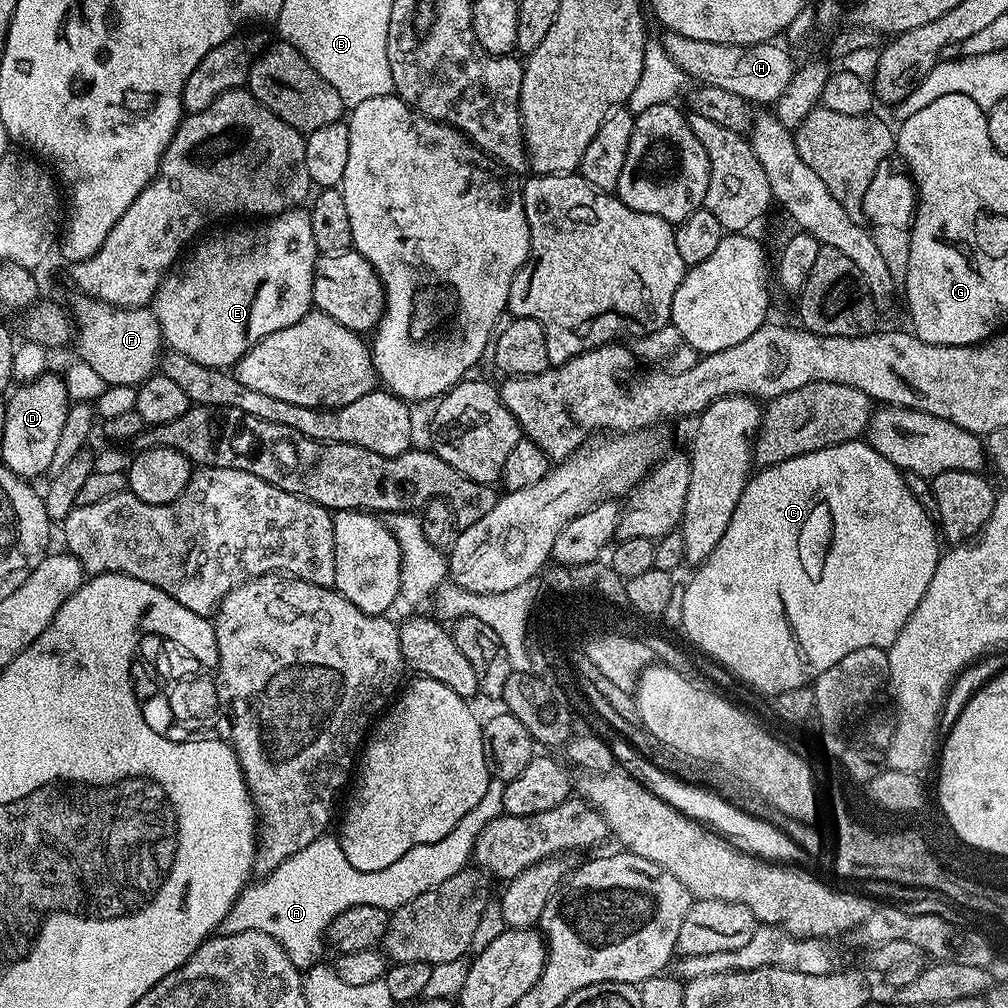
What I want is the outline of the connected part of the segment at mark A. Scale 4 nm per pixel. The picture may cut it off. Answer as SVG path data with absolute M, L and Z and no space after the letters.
M489 779L482 802L478 802L478 806L474 806L474 810L470 810L470 814L466 814L466 818L462 818L462 822L458 822L458 826L454 826L446 838L406 850L406 854L402 854L398 862L386 866L386 870L354 870L354 866L346 862L346 854L342 854L339 839L332 834L322 835L310 842L306 850L286 858L286 862L260 878L257 884L249 883L234 906L230 906L219 931L238 934L246 930L258 930L262 934L270 934L274 942L286 950L296 968L312 968L325 959L326 933L338 914L354 906L398 909L418 898L418 894L426 894L426 890L442 886L446 878L454 878L454 874L469 867L478 834L482 834L485 826L502 814L501 791L501 781Z

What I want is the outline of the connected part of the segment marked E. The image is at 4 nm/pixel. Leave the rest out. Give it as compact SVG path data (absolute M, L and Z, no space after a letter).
M303 207L291 208L280 216L249 224L252 224L249 228L240 228L237 232L220 232L210 237L205 244L197 243L187 253L188 261L186 256L179 265L180 272L178 268L165 276L150 305L152 313L158 318L163 343L171 351L186 354L186 358L202 366L231 369L244 357L246 350L262 342L266 334L294 326L294 322L314 308L312 275L318 253L314 246L314 230L310 230L308 211Z

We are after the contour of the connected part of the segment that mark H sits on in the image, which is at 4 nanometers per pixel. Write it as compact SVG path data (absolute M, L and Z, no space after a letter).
M665 31L662 36L664 49L666 54L670 54L670 58L674 58L674 62L678 62L678 66L682 66L682 70L688 75L689 81L695 82L697 85L709 84L710 86L718 86L722 90L730 90L730 94L738 94L738 98L747 100L753 106L772 106L784 90L790 85L790 80L797 74L798 64L792 61L792 56L784 48L779 48L779 43L769 42L767 44L726 44L724 42L698 42L696 38L686 38L677 32Z

